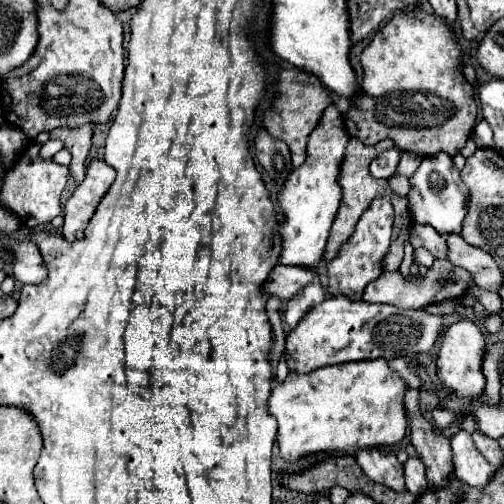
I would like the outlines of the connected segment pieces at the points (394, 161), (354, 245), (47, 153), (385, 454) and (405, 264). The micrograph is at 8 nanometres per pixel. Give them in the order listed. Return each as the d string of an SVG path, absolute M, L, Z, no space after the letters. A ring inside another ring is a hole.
M390 149L390 151L384 151L378 155L376 161L372 161L370 165L370 171L374 177L392 177L396 173L396 167L398 167L398 161L400 161L400 155L402 151L400 149Z
M376 197L372 201L372 207L368 207L364 211L364 215L360 217L356 231L352 233L352 237L342 245L342 249L338 251L336 259L332 259L332 263L326 263L326 275L328 275L328 293L332 297L344 295L348 299L360 299L364 293L364 287L378 279L382 273L382 259L388 253L388 245L390 245L390 235L392 235L392 221L394 221L394 209L388 197Z
M49 139L41 146L39 156L42 159L51 159L57 152L64 148L64 143L57 139Z
M360 449L356 453L356 461L372 481L382 483L394 491L406 491L404 465L396 459L396 455L390 449Z
M408 235L405 240L404 259L399 269L399 271L401 272L401 274L405 279L409 279L410 277L410 267L413 264L413 252L414 248L409 242L409 235Z

